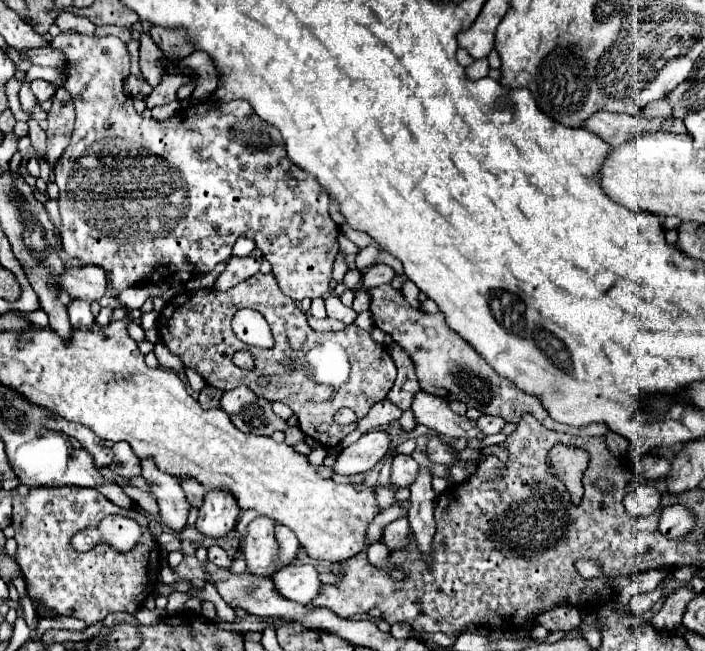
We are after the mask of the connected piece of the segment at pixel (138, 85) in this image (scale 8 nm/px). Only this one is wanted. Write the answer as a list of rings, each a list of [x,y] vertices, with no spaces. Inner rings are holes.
[[[131,74],[126,78],[124,89],[130,97],[136,97],[138,93],[142,93],[147,97],[153,91],[153,87],[145,80],[140,81],[136,76]]]

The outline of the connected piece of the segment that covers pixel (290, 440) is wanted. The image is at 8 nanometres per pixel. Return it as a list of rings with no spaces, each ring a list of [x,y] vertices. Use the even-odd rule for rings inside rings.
[[[244,385],[224,391],[220,407],[230,415],[232,423],[242,433],[254,433],[254,435],[272,435],[274,431],[284,431],[286,443],[296,445],[304,441],[304,433],[300,427],[290,427],[284,419],[280,419],[272,411],[272,403],[264,397],[256,397],[250,389]]]

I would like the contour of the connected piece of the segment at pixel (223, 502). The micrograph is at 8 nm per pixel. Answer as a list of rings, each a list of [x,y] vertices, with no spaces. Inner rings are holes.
[[[206,491],[204,505],[200,507],[200,515],[196,519],[196,529],[212,539],[226,537],[240,517],[240,509],[236,499],[226,491]]]

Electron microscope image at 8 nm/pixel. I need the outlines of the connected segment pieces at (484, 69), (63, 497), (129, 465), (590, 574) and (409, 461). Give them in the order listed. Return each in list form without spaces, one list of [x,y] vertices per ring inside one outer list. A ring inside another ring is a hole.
[[[478,59],[478,61],[472,61],[472,63],[466,67],[466,77],[470,77],[470,79],[476,81],[476,79],[486,77],[488,71],[490,71],[488,61],[486,61],[486,59]]]
[[[62,485],[62,489],[30,489],[28,497],[14,495],[12,507],[14,539],[18,543],[16,561],[24,573],[28,595],[54,613],[76,617],[86,625],[94,625],[114,611],[134,613],[152,591],[152,571],[156,587],[160,551],[148,531],[146,515],[136,507],[116,507],[96,489],[78,489],[74,485]],[[106,515],[122,515],[134,519],[144,533],[138,541],[138,547],[120,553],[102,543],[88,553],[74,551],[70,547],[70,539],[86,527],[96,527]]]
[[[116,443],[116,455],[114,461],[110,463],[110,467],[114,471],[118,471],[122,477],[134,477],[140,475],[140,459],[134,455],[134,451],[130,449],[128,443]]]
[[[578,559],[576,571],[578,571],[578,575],[582,579],[598,579],[598,577],[602,577],[602,567],[596,561],[590,561],[590,559]]]
[[[396,455],[392,459],[392,475],[390,485],[410,487],[414,483],[414,475],[418,475],[418,463],[410,455]]]

